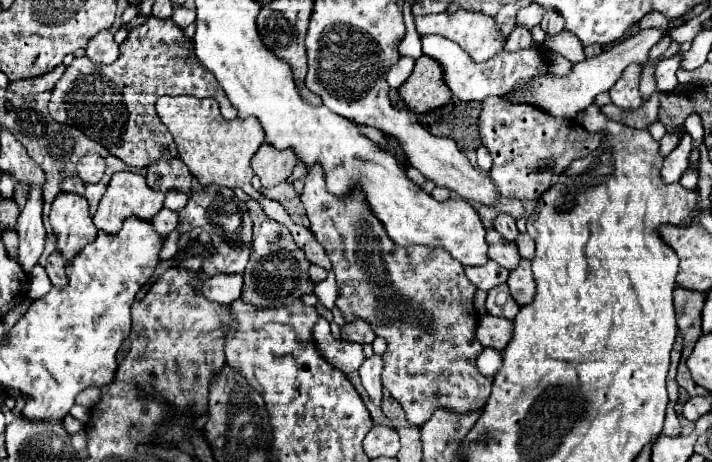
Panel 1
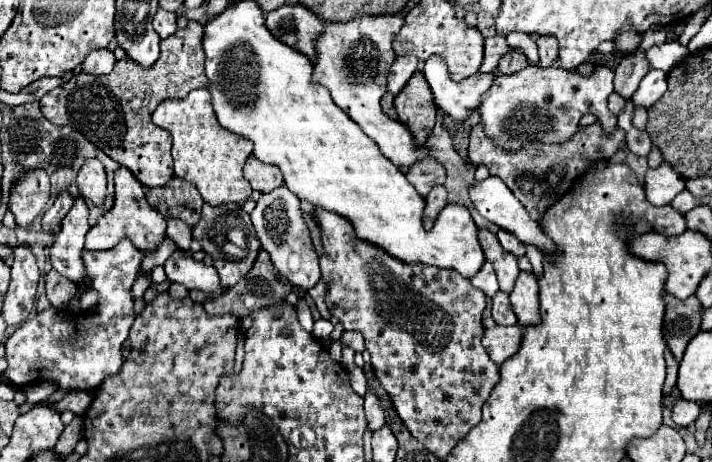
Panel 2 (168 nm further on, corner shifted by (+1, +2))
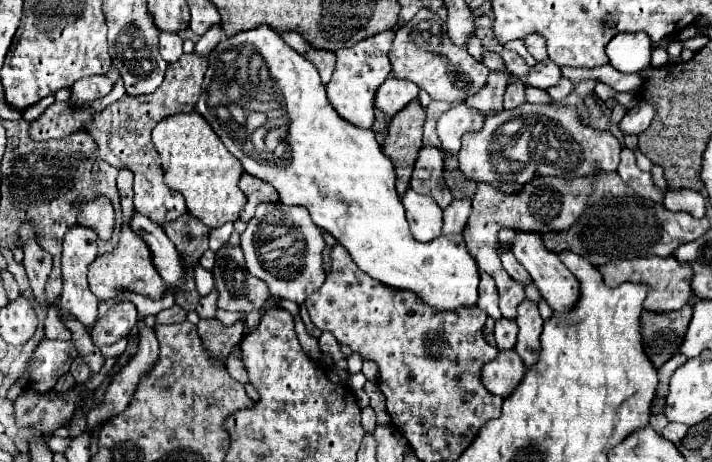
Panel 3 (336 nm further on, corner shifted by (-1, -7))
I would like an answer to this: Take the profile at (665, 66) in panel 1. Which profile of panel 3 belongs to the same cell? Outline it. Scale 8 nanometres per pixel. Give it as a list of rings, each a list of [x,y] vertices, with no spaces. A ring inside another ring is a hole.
[[[639,101],[631,111],[625,113],[625,117],[619,123],[619,129],[623,135],[639,135],[649,127],[653,115],[655,115],[655,107],[651,103]]]

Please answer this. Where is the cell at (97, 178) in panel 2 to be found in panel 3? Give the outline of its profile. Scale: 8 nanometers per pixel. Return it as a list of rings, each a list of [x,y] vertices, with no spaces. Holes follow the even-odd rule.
[[[101,195],[95,201],[85,203],[79,209],[77,223],[81,227],[93,229],[101,241],[109,241],[111,239],[111,233],[115,229],[115,213],[113,213],[111,201]]]

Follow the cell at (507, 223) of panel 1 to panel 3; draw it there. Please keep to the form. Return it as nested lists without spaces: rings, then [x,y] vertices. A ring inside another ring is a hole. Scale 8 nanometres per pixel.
[[[509,251],[501,253],[501,263],[503,263],[505,271],[507,271],[515,281],[519,281],[519,283],[529,283],[529,273],[523,271],[523,267],[521,267],[521,263],[517,263],[517,259],[513,259],[513,253],[509,253]]]

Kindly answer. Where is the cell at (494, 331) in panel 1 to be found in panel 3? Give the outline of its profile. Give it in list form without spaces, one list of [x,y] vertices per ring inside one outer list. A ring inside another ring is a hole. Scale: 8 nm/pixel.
[[[499,351],[497,359],[487,363],[481,371],[483,385],[493,393],[507,399],[525,375],[525,365],[515,351]]]

